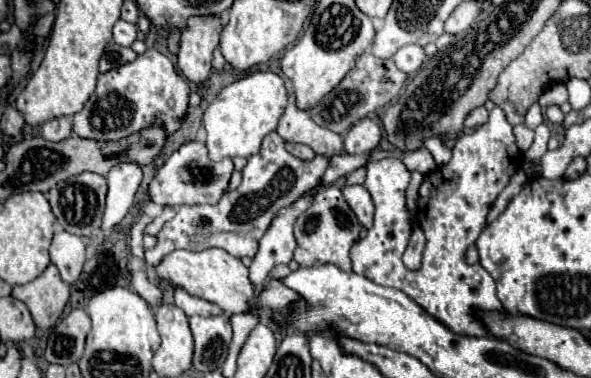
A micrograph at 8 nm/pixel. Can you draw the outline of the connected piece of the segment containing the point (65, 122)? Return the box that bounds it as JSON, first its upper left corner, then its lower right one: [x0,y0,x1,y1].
[40,116,72,142]

